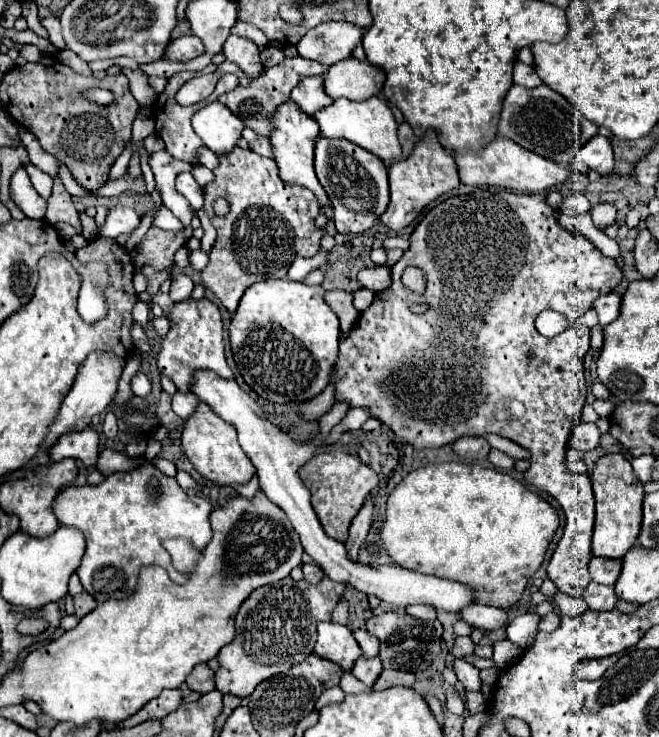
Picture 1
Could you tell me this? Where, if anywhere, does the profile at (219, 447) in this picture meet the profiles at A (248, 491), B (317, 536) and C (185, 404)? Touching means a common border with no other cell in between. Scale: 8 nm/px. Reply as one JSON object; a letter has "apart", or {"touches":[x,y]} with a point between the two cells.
{"A":{"touches":[244,483]},"B":{"touches":[236,434]},"C":{"touches":[193,412]}}

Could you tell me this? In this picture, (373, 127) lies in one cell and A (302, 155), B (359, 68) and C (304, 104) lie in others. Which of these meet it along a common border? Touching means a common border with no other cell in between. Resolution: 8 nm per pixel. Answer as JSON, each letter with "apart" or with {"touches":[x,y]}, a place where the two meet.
{"A":{"touches":[317,125]},"B":{"touches":[357,100]},"C":{"touches":[322,109]}}

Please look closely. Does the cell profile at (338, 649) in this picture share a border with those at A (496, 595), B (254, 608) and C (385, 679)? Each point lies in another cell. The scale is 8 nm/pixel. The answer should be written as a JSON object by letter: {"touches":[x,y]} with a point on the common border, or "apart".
{"A":"apart","B":{"touches":[316,627]},"C":"apart"}

